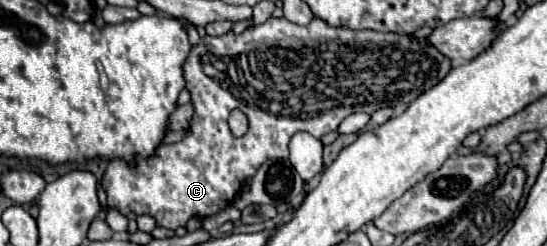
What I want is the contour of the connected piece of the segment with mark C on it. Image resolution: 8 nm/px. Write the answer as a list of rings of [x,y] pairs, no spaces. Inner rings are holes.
[[[268,18],[264,24],[244,30],[240,36],[234,32],[206,36],[190,50],[182,66],[186,90],[190,92],[194,106],[188,134],[176,144],[160,144],[154,150],[154,156],[134,156],[132,162],[120,158],[110,160],[102,178],[102,186],[108,192],[108,206],[122,214],[148,214],[156,220],[156,226],[170,230],[186,226],[194,216],[212,216],[234,202],[242,184],[254,176],[262,162],[270,158],[286,158],[288,142],[296,132],[308,132],[320,138],[336,130],[338,124],[354,112],[374,114],[376,110],[396,106],[398,102],[410,104],[422,92],[436,86],[450,68],[450,60],[426,40],[394,32],[384,34],[374,30],[334,28],[318,18],[308,26],[292,24],[286,18]],[[236,108],[248,116],[250,124],[242,138],[234,138],[226,122]]]

